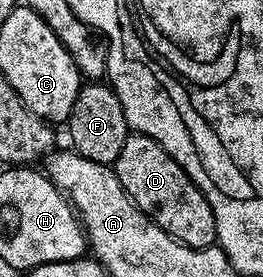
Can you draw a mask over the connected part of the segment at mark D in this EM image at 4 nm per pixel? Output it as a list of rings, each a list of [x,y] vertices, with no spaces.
[[[131,134],[124,142],[124,150],[113,164],[114,173],[120,178],[120,186],[132,198],[134,205],[145,214],[149,220],[156,222],[173,238],[190,248],[209,248],[217,241],[216,218],[212,214],[212,206],[204,198],[202,191],[188,178],[186,171],[163,150],[156,141],[141,134]]]

